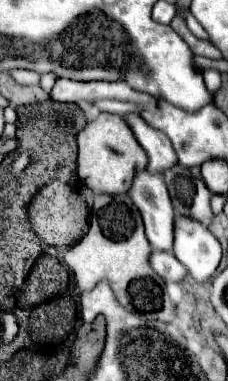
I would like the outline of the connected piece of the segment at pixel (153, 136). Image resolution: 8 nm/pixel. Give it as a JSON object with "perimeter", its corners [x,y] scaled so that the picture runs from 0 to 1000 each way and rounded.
{"perimeter":[[[544,302],[553,323],[579,333],[605,375],[632,386],[632,396],[649,402],[649,449],[658,454],[702,454],[719,459],[737,444],[754,444],[754,433],[781,433],[781,412],[772,396],[754,391],[754,375],[737,370],[737,360],[719,349],[693,349],[684,339],[667,339],[623,307],[605,302]]]}

